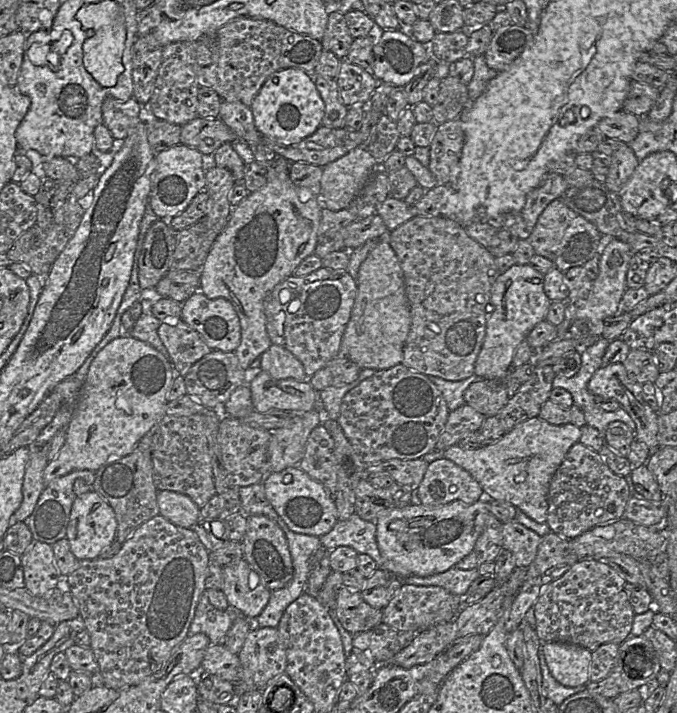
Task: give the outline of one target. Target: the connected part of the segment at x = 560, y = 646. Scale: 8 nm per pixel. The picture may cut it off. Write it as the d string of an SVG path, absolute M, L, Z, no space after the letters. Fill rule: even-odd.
M548 642L543 645L543 652L550 673L563 686L585 686L590 681L590 650L569 643Z

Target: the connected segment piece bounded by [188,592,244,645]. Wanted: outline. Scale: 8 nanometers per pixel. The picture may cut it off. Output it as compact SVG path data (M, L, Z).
M203 592L199 598L188 633L189 635L203 633L209 638L211 645L224 645L228 630L239 616L244 615L230 604L223 611L216 609Z

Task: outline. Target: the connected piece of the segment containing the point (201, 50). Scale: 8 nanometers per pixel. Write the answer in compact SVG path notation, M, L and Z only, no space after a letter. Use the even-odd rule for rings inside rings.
M241 16L229 21L214 34L196 41L195 72L199 85L213 89L222 100L251 106L253 99L272 73L284 68L298 68L312 73L322 50L321 42L310 36L290 31L271 20Z

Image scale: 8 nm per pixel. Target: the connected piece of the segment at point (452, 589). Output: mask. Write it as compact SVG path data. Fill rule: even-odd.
M451 567L445 572L429 576L409 576L402 580L402 584L414 584L419 586L439 586L450 594L464 595L471 583L480 576L477 569L463 570Z

